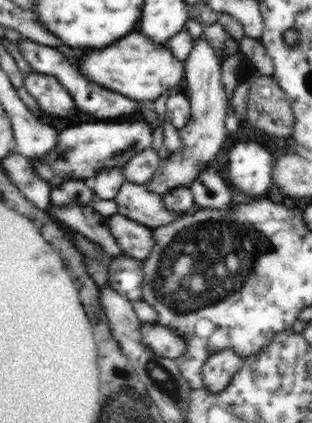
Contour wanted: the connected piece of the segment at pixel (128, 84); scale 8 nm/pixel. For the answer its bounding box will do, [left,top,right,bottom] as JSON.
[75,31,183,105]

